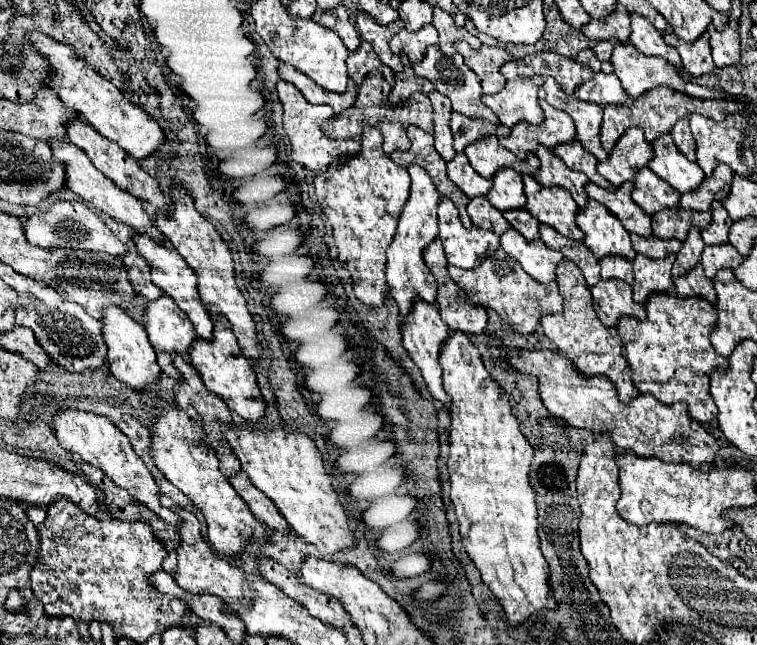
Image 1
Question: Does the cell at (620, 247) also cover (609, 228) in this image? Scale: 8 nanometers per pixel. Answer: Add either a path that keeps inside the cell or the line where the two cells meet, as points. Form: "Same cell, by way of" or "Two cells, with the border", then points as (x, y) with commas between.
Same cell, by way of (617, 240), (611, 237)

